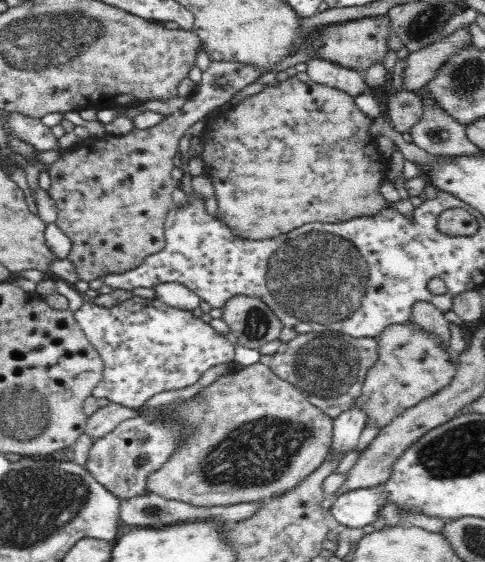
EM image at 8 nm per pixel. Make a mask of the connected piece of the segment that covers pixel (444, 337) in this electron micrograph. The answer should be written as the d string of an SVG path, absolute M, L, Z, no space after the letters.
M415 302L411 307L411 321L422 327L430 335L434 335L442 345L450 348L451 329L449 322L445 320L443 312L439 311L432 303Z

